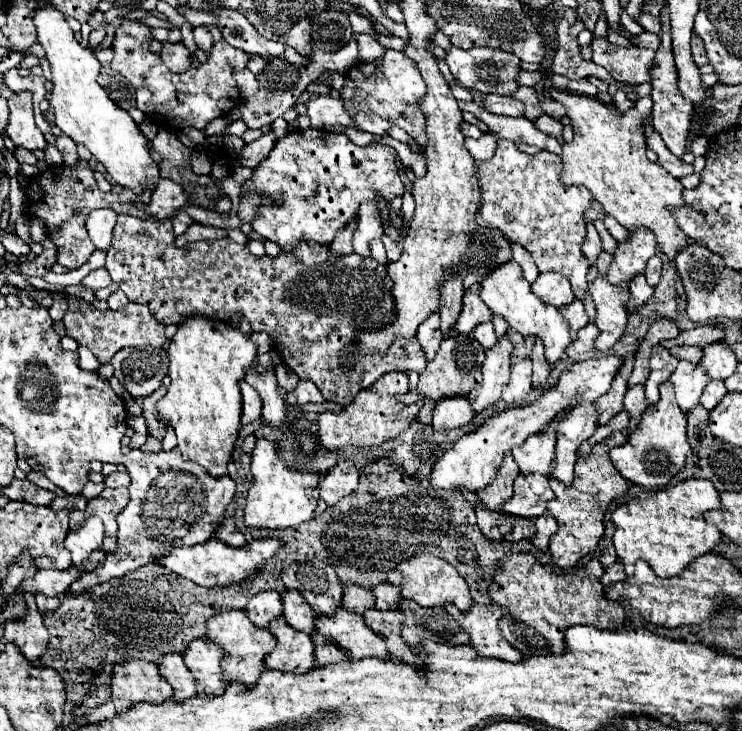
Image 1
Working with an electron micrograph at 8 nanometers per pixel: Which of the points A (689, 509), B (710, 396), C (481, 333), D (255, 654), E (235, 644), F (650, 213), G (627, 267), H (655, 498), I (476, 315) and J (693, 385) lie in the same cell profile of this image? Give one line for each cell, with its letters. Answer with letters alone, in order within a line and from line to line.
A H
B
C
D E
F
G
I
J

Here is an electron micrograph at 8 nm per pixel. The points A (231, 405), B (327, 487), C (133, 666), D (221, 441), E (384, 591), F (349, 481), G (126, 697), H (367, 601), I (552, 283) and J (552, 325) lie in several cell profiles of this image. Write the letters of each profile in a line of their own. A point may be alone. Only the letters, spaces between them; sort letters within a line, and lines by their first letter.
A D
B F
C G
E
H
I
J

